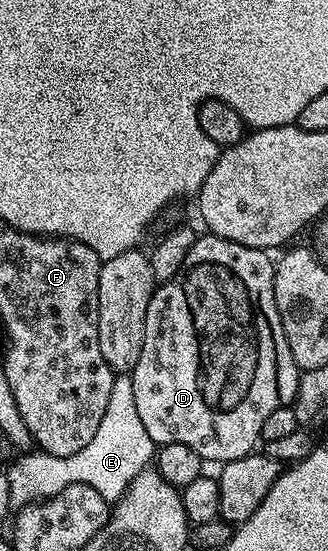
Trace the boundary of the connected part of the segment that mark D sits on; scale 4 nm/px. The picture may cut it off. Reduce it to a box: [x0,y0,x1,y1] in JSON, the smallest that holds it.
[130,233,300,465]

